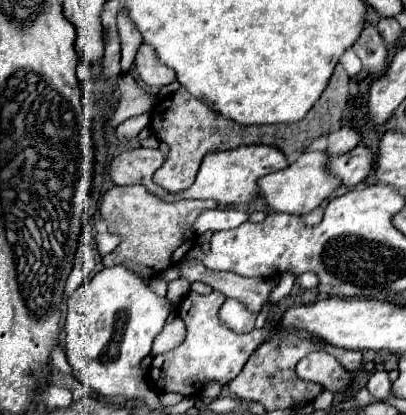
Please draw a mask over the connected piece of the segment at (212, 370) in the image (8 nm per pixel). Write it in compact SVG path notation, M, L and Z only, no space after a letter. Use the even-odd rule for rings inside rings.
M189 292L177 306L177 314L183 318L183 322L187 326L187 336L181 346L177 346L175 350L165 352L153 360L151 378L159 386L159 390L193 396L193 394L197 394L197 390L201 390L211 380L217 380L221 384L231 382L241 372L241 368L245 366L245 362L253 354L253 350L257 350L263 342L267 342L279 326L279 324L275 324L271 328L237 334L219 320L221 302L215 302L215 298L225 298L225 296L221 292L211 292L207 296Z

